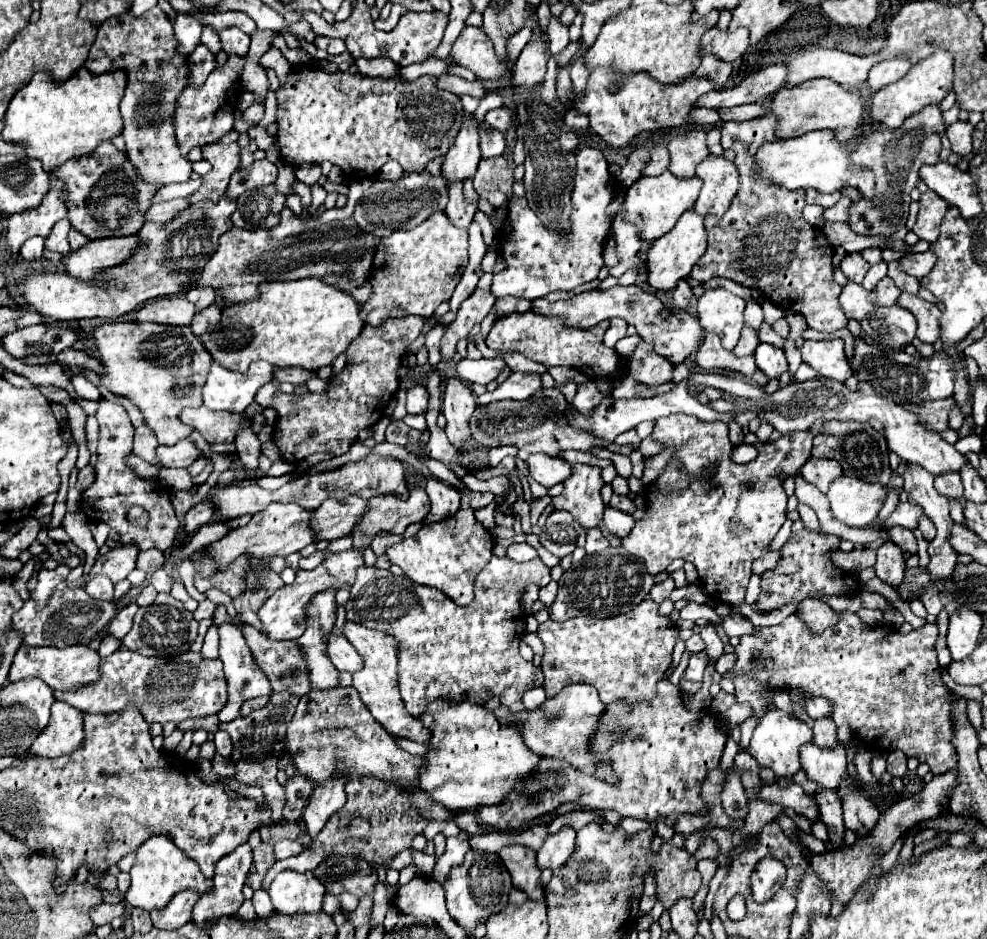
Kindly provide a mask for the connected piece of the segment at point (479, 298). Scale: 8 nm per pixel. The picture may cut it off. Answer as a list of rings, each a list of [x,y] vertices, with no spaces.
[[[475,289],[459,307],[455,321],[447,327],[443,339],[441,339],[441,359],[453,359],[455,345],[459,339],[465,339],[469,335],[473,325],[481,323],[481,319],[491,311],[495,303],[495,297],[491,291]]]

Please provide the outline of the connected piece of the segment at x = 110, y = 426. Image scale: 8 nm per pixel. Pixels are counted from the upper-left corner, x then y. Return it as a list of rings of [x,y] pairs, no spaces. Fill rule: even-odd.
[[[101,399],[101,405],[99,405],[95,417],[99,421],[99,447],[97,447],[99,461],[95,465],[95,483],[83,493],[83,509],[89,515],[99,513],[99,521],[105,521],[109,527],[119,531],[121,541],[135,539],[141,549],[155,547],[159,551],[167,551],[175,543],[175,535],[179,531],[179,519],[173,511],[169,493],[163,487],[163,483],[159,479],[151,479],[151,481],[139,479],[123,463],[123,457],[129,455],[133,449],[133,433],[135,433],[135,427],[129,421],[127,411],[113,401]],[[131,505],[141,505],[143,509],[147,509],[147,513],[149,513],[147,527],[131,525],[127,521],[125,515]]]

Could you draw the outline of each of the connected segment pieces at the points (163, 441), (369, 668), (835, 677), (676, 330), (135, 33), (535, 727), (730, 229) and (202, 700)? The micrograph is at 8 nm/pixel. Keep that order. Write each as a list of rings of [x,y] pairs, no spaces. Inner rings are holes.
[[[121,321],[121,323],[103,323],[93,329],[93,337],[97,349],[101,353],[101,363],[105,371],[101,373],[101,385],[107,387],[111,393],[127,397],[131,403],[139,407],[147,427],[155,433],[159,445],[173,445],[189,437],[193,431],[191,427],[183,425],[177,419],[185,407],[199,407],[201,401],[201,387],[203,379],[207,377],[211,355],[201,343],[201,339],[191,331],[189,325],[161,325],[161,323],[139,323],[139,321]]]
[[[345,621],[343,635],[351,641],[351,645],[357,649],[357,653],[363,659],[363,669],[353,673],[353,687],[359,691],[363,703],[367,705],[367,709],[371,711],[375,721],[379,721],[391,735],[399,735],[399,737],[407,737],[411,741],[427,743],[431,733],[423,727],[423,723],[419,719],[415,719],[413,715],[407,713],[407,709],[403,707],[403,699],[399,695],[397,651],[393,647],[393,639],[389,635],[383,635],[381,631],[371,631],[371,629],[367,629],[359,623],[353,623],[353,621]]]
[[[795,611],[791,613],[787,619],[783,619],[783,623],[779,625],[773,625],[773,627],[755,627],[755,633],[751,635],[743,635],[741,637],[741,643],[735,647],[735,655],[737,655],[737,663],[735,663],[735,699],[739,705],[751,705],[753,709],[753,715],[761,717],[765,713],[765,709],[773,709],[773,697],[781,691],[787,691],[787,693],[799,693],[803,697],[823,697],[827,701],[831,701],[833,705],[833,711],[829,715],[829,719],[841,727],[841,725],[849,725],[853,735],[861,737],[859,741],[865,745],[865,747],[871,747],[871,749],[879,749],[879,751],[893,751],[893,749],[899,749],[903,751],[907,757],[915,757],[919,759],[921,763],[927,763],[931,767],[931,771],[937,775],[937,773],[945,773],[945,771],[951,771],[957,767],[957,751],[953,747],[953,717],[951,717],[951,711],[955,707],[955,701],[951,699],[951,691],[949,687],[945,685],[943,681],[943,671],[939,669],[939,663],[937,663],[937,651],[935,651],[935,639],[937,639],[937,627],[935,625],[925,625],[917,631],[911,631],[909,635],[903,635],[903,633],[897,633],[895,627],[889,627],[889,625],[877,625],[877,627],[871,627],[867,623],[863,623],[853,611],[839,611],[837,613],[837,623],[827,627],[823,633],[813,633],[809,629],[809,625],[801,619],[801,615]]]
[[[615,285],[607,291],[595,289],[589,293],[577,293],[571,299],[559,299],[559,301],[547,301],[545,297],[539,297],[531,301],[531,311],[543,317],[559,317],[563,319],[567,327],[579,327],[579,329],[593,327],[605,319],[621,317],[629,325],[637,327],[637,333],[643,341],[653,341],[655,351],[659,355],[665,355],[673,365],[681,363],[691,351],[695,351],[705,335],[703,327],[699,325],[699,321],[695,319],[691,311],[671,311],[671,309],[667,311],[667,307],[653,293],[643,291],[639,285],[627,285],[627,287]],[[667,317],[669,317],[669,325],[665,323]]]
[[[159,7],[149,9],[141,17],[127,11],[107,19],[99,27],[97,39],[85,61],[85,67],[91,73],[103,73],[105,69],[123,69],[127,73],[125,97],[119,105],[125,125],[123,137],[127,157],[137,173],[149,183],[181,183],[191,175],[191,161],[181,155],[175,139],[177,97],[189,81],[187,55],[181,55],[177,45],[171,19]]]
[[[575,683],[575,685],[567,685],[559,695],[553,697],[553,707],[545,711],[543,709],[535,709],[535,711],[519,711],[519,713],[511,713],[507,707],[501,705],[499,697],[491,697],[483,703],[483,707],[487,711],[491,711],[499,721],[503,721],[509,727],[517,727],[523,735],[525,745],[537,753],[537,755],[545,755],[545,757],[555,757],[555,759],[563,759],[567,763],[571,763],[573,767],[579,767],[581,771],[587,771],[591,775],[599,775],[599,779],[607,779],[609,783],[615,783],[615,775],[611,775],[611,771],[607,771],[607,763],[599,763],[599,759],[595,759],[589,751],[587,751],[587,743],[595,731],[595,723],[599,719],[599,715],[603,713],[605,705],[601,703],[595,687],[587,685],[587,683]]]
[[[771,113],[765,115],[763,119],[753,119],[753,121],[725,121],[721,125],[721,144],[726,145],[726,137],[739,137],[733,143],[735,149],[735,165],[741,175],[741,187],[727,209],[727,213],[719,219],[715,215],[705,217],[705,229],[709,233],[709,245],[703,255],[703,259],[697,261],[697,265],[691,271],[691,277],[699,283],[705,283],[713,277],[727,277],[733,279],[745,287],[759,287],[763,297],[773,301],[777,307],[781,307],[785,313],[801,313],[807,319],[807,325],[815,331],[827,331],[833,333],[837,329],[847,327],[847,317],[839,305],[839,293],[841,287],[833,281],[833,247],[829,245],[827,237],[823,231],[817,231],[813,225],[809,225],[801,211],[805,207],[805,191],[787,191],[785,187],[779,187],[771,183],[769,179],[761,177],[757,171],[755,163],[755,153],[763,143],[773,143],[779,141],[775,135],[775,127],[779,125],[779,119]]]
[[[119,647],[101,663],[101,677],[95,683],[77,687],[75,691],[53,691],[57,701],[65,701],[83,713],[115,713],[133,703],[147,723],[183,721],[189,717],[205,717],[219,713],[227,701],[227,683],[221,661],[207,661],[199,653],[183,653],[175,659],[143,657],[137,651]]]

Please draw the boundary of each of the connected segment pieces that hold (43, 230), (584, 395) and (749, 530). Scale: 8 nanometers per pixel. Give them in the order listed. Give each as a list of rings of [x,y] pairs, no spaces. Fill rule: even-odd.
[[[55,171],[49,173],[51,187],[45,193],[43,201],[33,207],[25,209],[23,213],[15,213],[7,221],[7,233],[5,233],[5,243],[9,251],[15,255],[19,253],[21,245],[29,237],[47,237],[51,233],[51,227],[67,217],[67,191],[63,187],[63,181],[55,177]]]
[[[587,381],[585,385],[579,385],[577,389],[577,395],[573,399],[573,407],[581,413],[581,415],[591,415],[593,413],[593,407],[597,407],[601,403],[603,395],[597,391],[595,387],[595,381]]]
[[[669,415],[655,421],[651,437],[659,441],[663,449],[675,447],[675,451],[663,473],[649,485],[645,515],[643,519],[635,521],[631,535],[621,539],[621,547],[625,547],[631,555],[643,559],[647,571],[653,575],[665,571],[673,559],[685,559],[697,567],[699,581],[711,599],[729,603],[733,607],[743,607],[753,561],[769,553],[771,541],[781,529],[783,517],[787,515],[787,495],[783,491],[783,481],[787,477],[795,477],[811,457],[811,431],[781,435],[775,443],[765,443],[758,450],[754,461],[747,465],[737,465],[731,459],[733,445],[729,441],[729,429],[725,423],[705,425],[691,415]],[[707,469],[713,469],[715,473],[705,477],[703,471]]]

